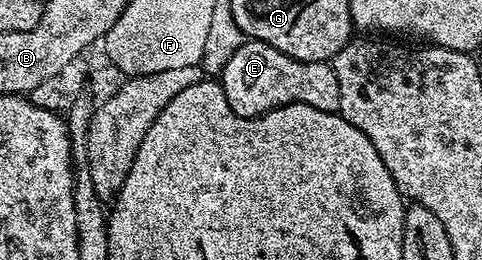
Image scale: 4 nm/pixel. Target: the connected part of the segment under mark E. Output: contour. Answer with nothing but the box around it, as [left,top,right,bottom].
[220,39,340,119]

